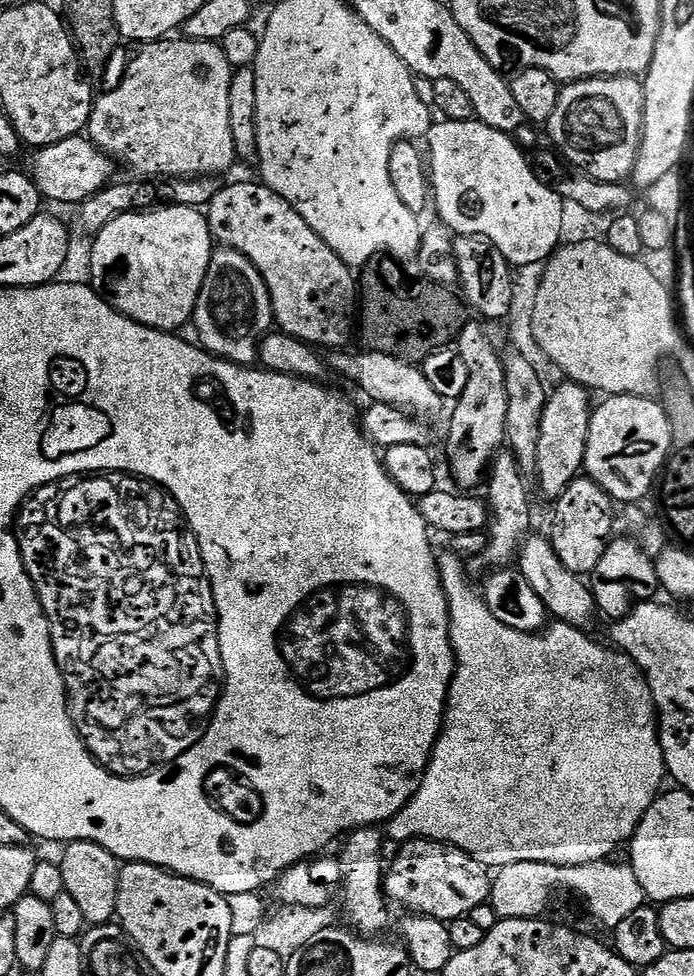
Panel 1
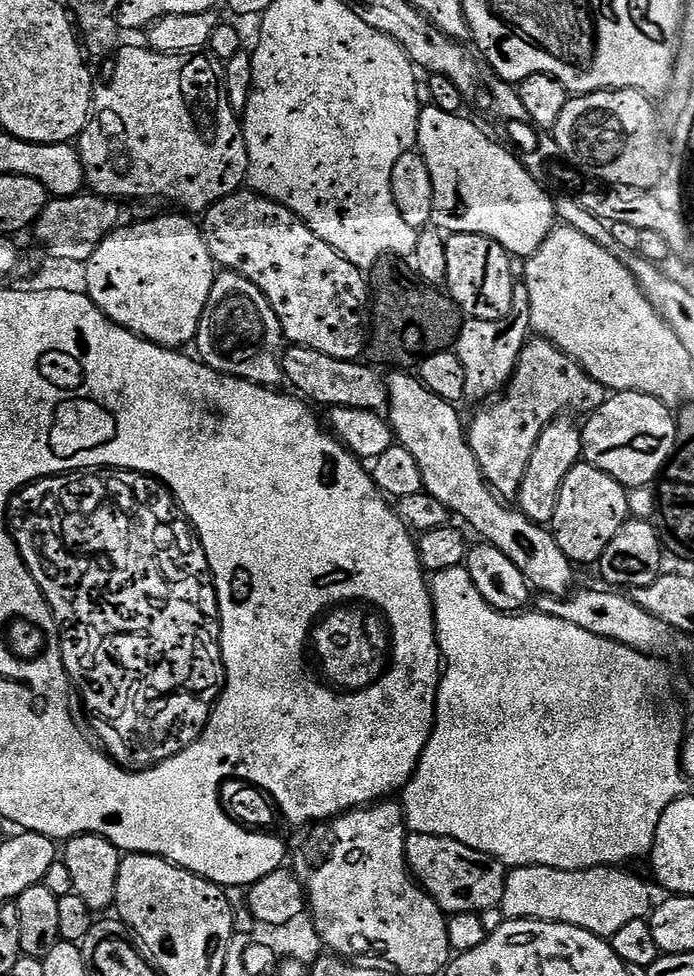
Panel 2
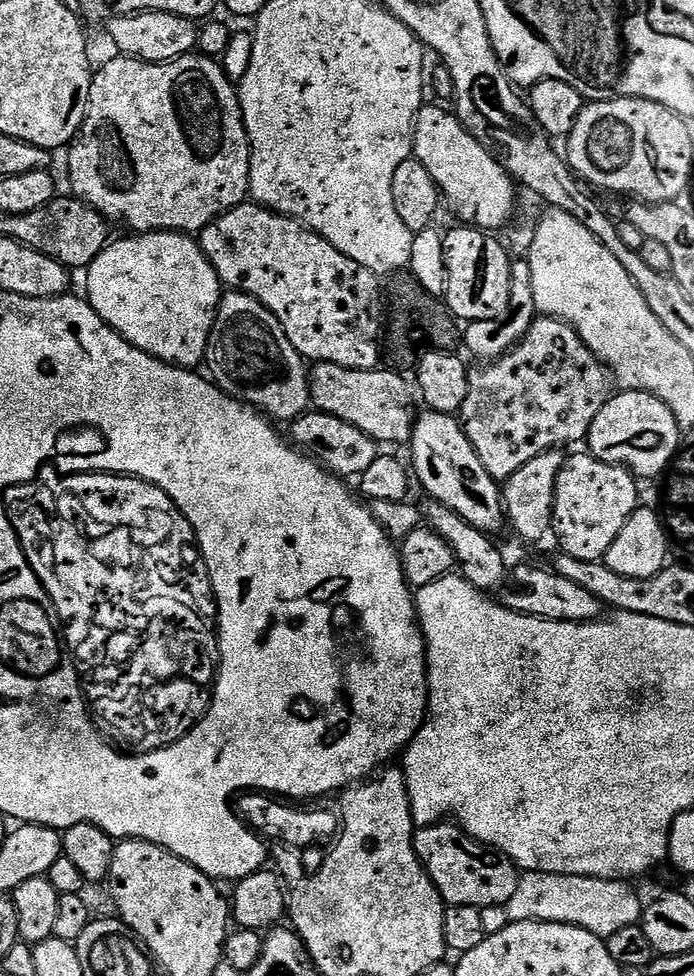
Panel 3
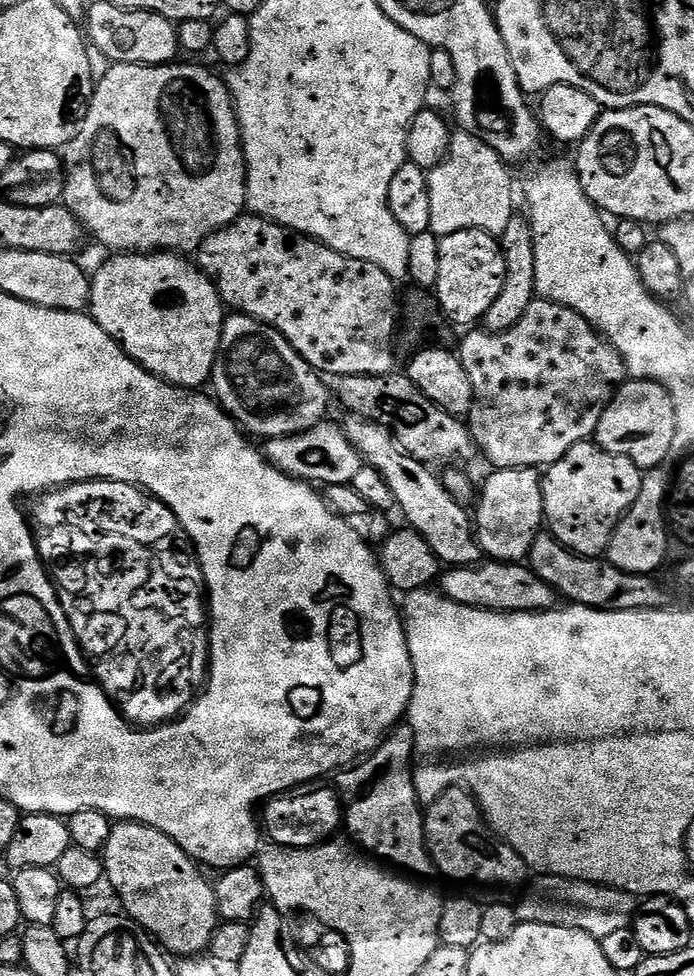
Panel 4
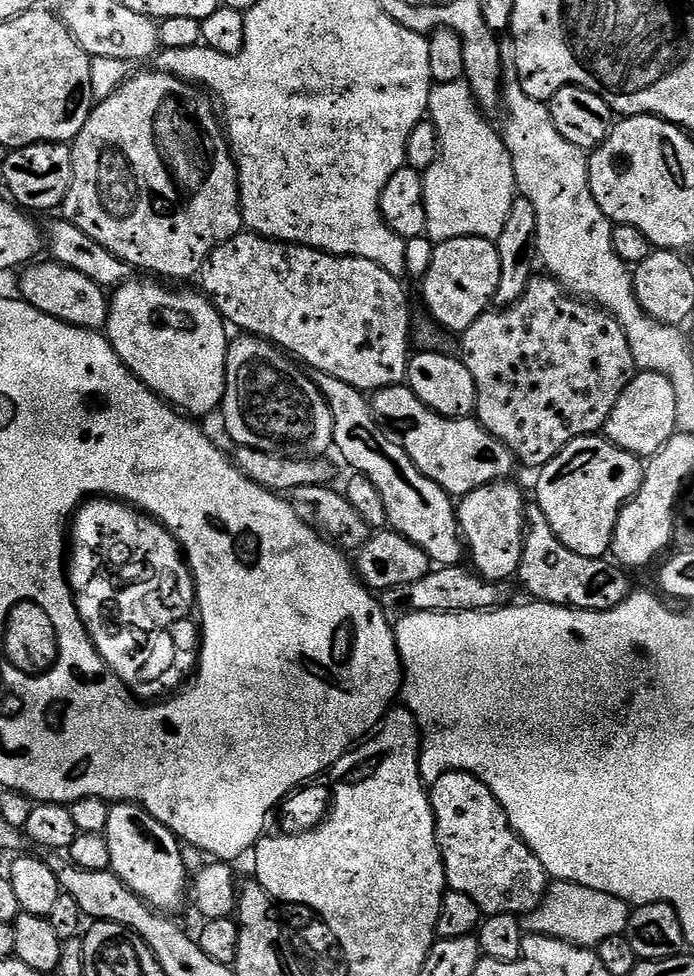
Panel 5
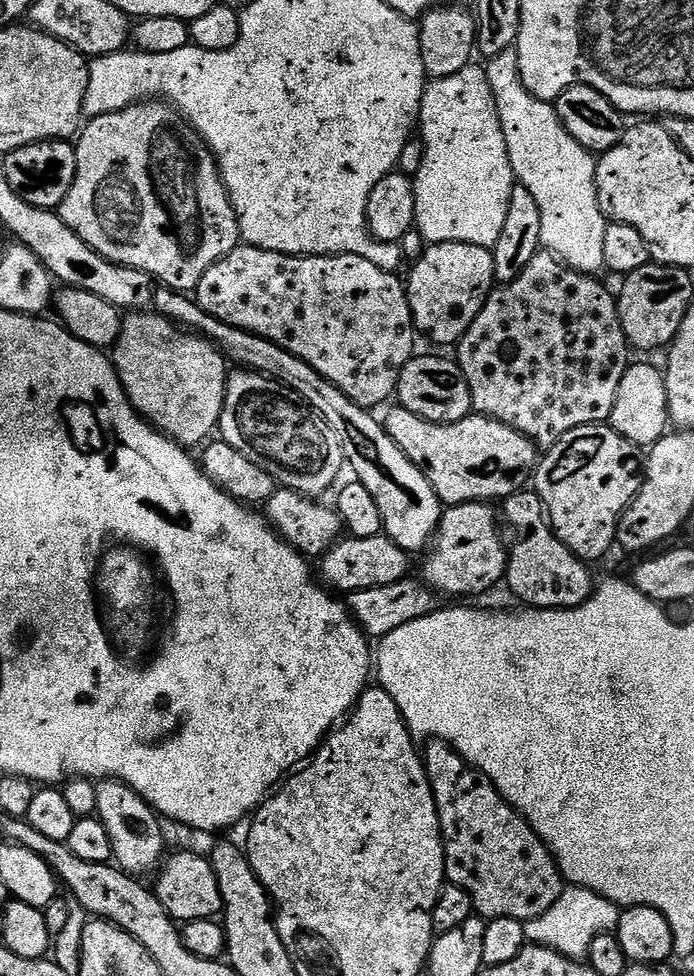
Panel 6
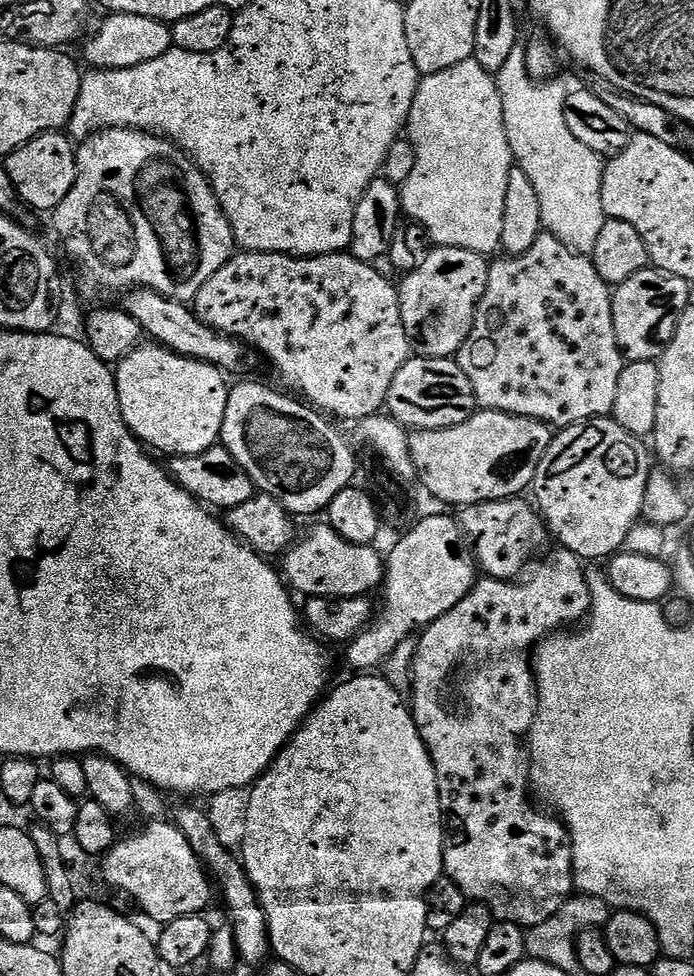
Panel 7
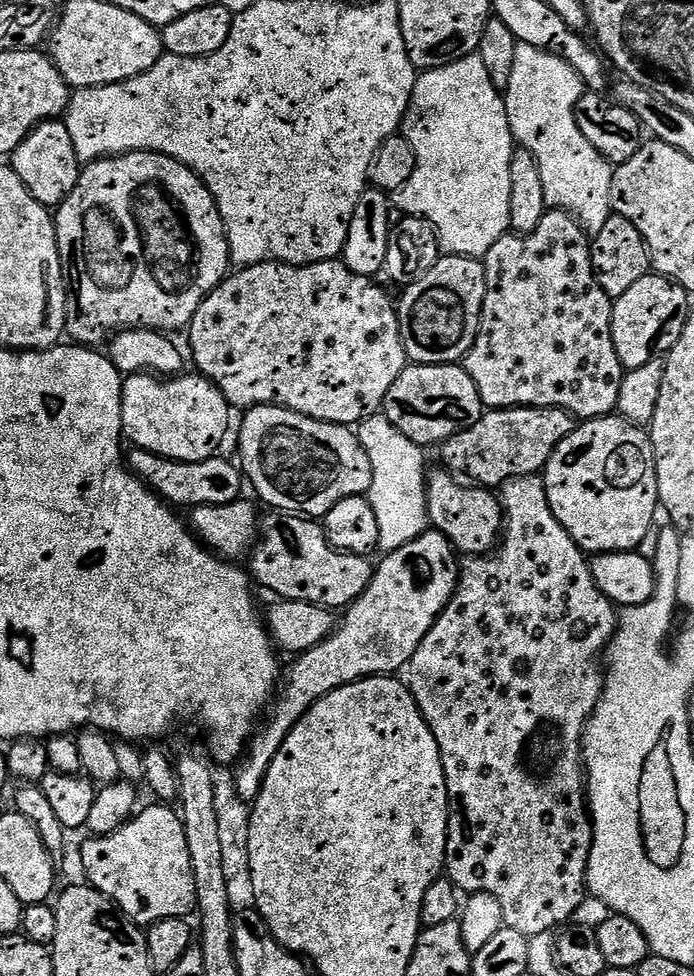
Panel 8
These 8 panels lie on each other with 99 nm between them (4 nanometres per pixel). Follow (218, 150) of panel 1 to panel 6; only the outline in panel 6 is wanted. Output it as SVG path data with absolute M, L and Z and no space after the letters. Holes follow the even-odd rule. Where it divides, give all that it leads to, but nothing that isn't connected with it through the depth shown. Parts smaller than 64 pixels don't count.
M153 98L147 102L130 104L128 107L117 112L107 112L101 116L93 116L79 129L78 137L80 141L75 141L76 150L76 173L74 174L74 186L70 186L70 194L59 206L60 217L86 246L93 248L102 258L106 258L112 264L130 266L134 270L142 270L150 274L153 280L159 282L163 287L173 288L175 292L185 294L195 293L198 282L202 282L202 274L214 266L230 250L241 247L240 227L236 221L236 212L232 208L232 203L228 197L228 191L224 185L224 179L220 177L220 167L216 164L216 159L212 157L212 151L204 143L203 138L192 129L191 124L167 102L161 102Z

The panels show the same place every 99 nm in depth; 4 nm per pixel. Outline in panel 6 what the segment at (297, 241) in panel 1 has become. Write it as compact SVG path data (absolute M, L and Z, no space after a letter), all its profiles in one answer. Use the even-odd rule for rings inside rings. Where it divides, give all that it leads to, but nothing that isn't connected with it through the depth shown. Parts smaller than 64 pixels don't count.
M241 246L202 274L194 299L206 314L258 334L302 358L359 408L376 410L379 404L387 405L387 400L396 395L401 370L417 351L418 333L412 323L405 281L397 273L378 270L374 262L366 262L361 256L287 256Z

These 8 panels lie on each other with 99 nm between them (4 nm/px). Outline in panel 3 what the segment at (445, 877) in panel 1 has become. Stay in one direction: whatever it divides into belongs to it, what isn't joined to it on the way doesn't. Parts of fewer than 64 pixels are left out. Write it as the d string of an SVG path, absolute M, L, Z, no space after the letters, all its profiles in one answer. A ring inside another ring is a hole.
M455 822L416 828L412 834L412 845L447 907L474 906L481 909L507 906L514 890L518 890L521 873L510 857L497 848L479 844L473 836L466 835L463 828Z

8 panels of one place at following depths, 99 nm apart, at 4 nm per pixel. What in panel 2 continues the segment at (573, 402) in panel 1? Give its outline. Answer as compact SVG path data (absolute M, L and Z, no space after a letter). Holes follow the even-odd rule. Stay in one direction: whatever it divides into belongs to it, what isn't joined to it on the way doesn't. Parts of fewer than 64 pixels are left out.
M569 418L552 420L546 430L538 438L538 446L534 446L534 454L530 454L530 466L526 466L526 474L522 478L518 497L519 511L536 524L551 525L554 510L558 506L558 494L562 490L562 482L574 466L581 463L584 455L584 438L581 425Z

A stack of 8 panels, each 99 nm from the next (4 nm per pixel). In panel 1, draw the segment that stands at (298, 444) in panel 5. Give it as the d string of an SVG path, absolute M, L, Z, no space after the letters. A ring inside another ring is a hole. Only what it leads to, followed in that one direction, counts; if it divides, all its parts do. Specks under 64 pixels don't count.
M220 246L213 251L198 294L195 324L200 335L198 344L204 351L241 366L257 363L259 343L274 328L272 303L262 274L258 274L256 267L245 256L238 254L238 250Z

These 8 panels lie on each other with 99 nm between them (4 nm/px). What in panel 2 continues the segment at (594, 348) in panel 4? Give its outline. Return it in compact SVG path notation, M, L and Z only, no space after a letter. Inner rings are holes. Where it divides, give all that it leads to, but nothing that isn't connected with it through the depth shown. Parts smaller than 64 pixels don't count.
M529 339L516 361L508 387L499 398L477 407L476 417L466 428L470 450L492 491L501 498L519 497L530 454L534 454L542 430L552 420L563 417L567 408L591 414L603 406L605 399L606 389L574 358L548 340Z

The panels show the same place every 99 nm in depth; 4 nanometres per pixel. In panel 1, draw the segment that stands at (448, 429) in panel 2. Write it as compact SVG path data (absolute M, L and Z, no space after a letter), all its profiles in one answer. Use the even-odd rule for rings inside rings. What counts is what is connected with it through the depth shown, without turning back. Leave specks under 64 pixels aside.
M332 350L327 353L326 364L331 371L333 368L346 379L353 380L369 396L367 399L377 404L389 404L417 418L436 416L442 407L440 396L434 394L434 386L426 382L423 371L417 365L407 364L405 360L367 350L360 350L357 356L352 350ZM529 535L520 546L518 557L518 571L524 575L526 582L530 582L534 594L542 598L549 617L555 618L561 624L569 624L581 630L587 629L588 623L598 616L596 600L592 596L589 581L583 576L574 574L562 566L562 558L554 554L554 546L547 535Z

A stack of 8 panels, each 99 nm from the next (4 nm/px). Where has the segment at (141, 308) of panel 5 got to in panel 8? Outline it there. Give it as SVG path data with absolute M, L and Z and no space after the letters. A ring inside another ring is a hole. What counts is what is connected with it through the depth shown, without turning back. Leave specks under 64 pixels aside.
M152 374L129 376L123 381L122 426L129 445L144 448L156 456L180 460L183 464L202 462L221 451L220 443L228 436L230 405L217 385L203 374L180 374L175 378L157 378Z

